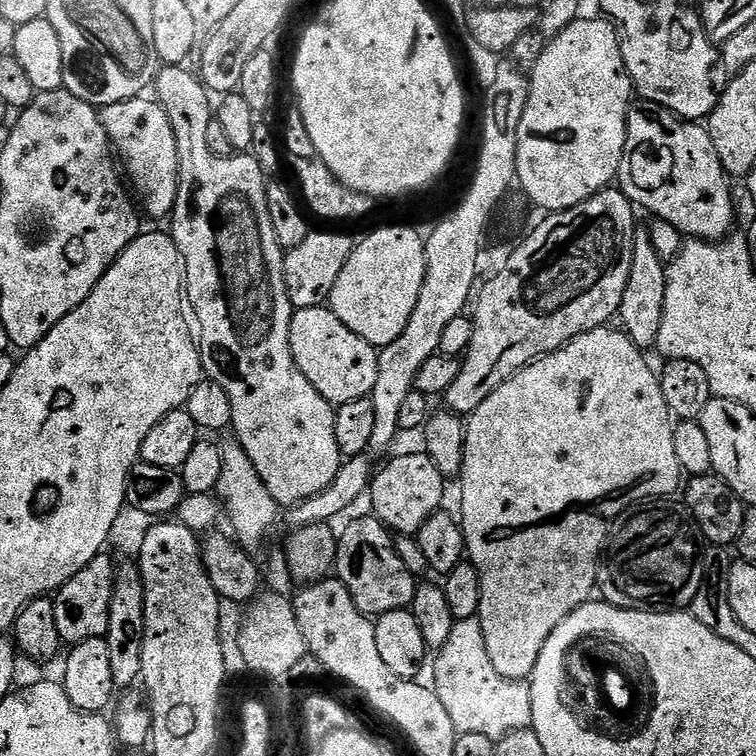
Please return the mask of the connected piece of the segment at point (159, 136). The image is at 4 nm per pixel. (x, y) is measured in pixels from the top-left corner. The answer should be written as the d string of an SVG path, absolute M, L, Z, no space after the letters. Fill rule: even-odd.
M136 96L126 102L114 102L114 106L99 109L99 114L108 135L108 143L112 145L126 176L128 171L131 191L143 215L171 217L178 198L180 159L170 118L166 118L163 108L155 99L144 96Z

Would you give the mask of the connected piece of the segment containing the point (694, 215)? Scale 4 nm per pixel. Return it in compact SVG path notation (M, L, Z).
M634 102L628 108L628 121L626 122L626 130L628 137L626 138L626 146L622 154L622 162L620 163L620 171L618 173L618 187L620 191L627 194L628 199L632 201L633 205L645 208L648 212L653 212L651 215L657 220L665 220L670 222L670 226L674 226L679 232L684 233L685 237L693 240L710 240L719 242L733 231L732 218L734 212L732 210L732 192L728 189L730 177L725 172L722 162L718 158L718 150L714 150L714 142L710 138L707 127L700 122L689 122L681 120L673 112L668 112L662 106L657 104L650 104L647 102Z

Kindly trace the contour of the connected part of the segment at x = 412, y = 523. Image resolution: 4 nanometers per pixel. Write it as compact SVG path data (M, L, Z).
M424 450L408 452L405 456L393 455L384 469L373 475L370 485L372 496L371 515L383 522L385 528L402 536L416 536L426 526L434 513L441 511L446 479L439 473L438 466Z

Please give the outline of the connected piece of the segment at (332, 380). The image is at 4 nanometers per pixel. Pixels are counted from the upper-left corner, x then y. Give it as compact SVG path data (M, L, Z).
M297 308L290 322L290 350L298 370L306 374L306 382L333 404L371 397L374 381L378 379L378 350L370 342L358 338L354 330L342 326L331 308Z

